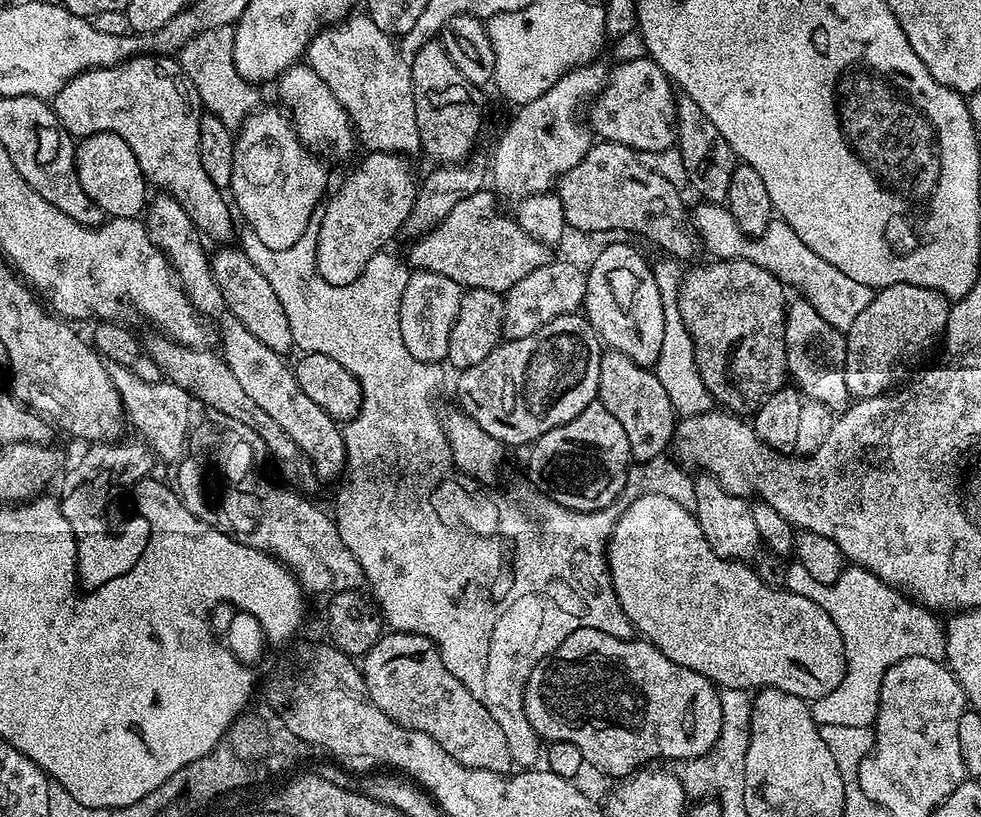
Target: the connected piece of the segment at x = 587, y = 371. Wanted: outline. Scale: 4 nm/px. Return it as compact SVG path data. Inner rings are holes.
M583 315L555 316L542 330L526 334L526 338L504 340L497 343L478 366L470 366L459 373L456 380L456 400L459 411L464 412L471 420L478 422L486 434L500 441L501 445L531 445L542 434L578 418L586 406L590 406L598 396L596 390L596 368L594 356L588 349L588 340L584 337L586 320Z

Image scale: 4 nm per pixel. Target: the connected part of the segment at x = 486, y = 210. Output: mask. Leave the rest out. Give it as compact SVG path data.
M481 190L470 194L470 198L462 198L450 214L437 228L431 228L423 238L417 239L412 248L411 263L417 269L434 274L442 274L454 282L458 282L461 289L481 288L493 294L507 293L512 285L518 283L526 274L538 270L542 265L549 263L549 249L542 242L530 238L526 230L511 215L503 216L496 209L497 197L491 191Z

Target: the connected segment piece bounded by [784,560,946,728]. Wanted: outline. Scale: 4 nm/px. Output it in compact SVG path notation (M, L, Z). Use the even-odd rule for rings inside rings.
M791 561L786 567L785 589L810 598L829 614L842 635L846 668L844 680L822 698L811 701L816 724L826 726L875 725L880 706L881 680L886 670L908 657L928 657L941 661L945 655L945 627L925 607L915 606L907 597L872 572L855 566L847 567L833 583L811 577L806 566ZM852 672L872 672L872 687L866 677Z

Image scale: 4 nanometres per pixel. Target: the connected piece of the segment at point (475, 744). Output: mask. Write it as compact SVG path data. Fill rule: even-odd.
M393 632L381 635L374 647L362 657L362 671L366 690L370 698L392 720L397 720L404 728L413 728L438 742L438 746L450 758L454 758L462 766L488 770L499 774L508 774L513 771L510 746L506 746L506 734L502 734L502 726L494 722L494 714L442 662L438 650L424 636L413 632Z

